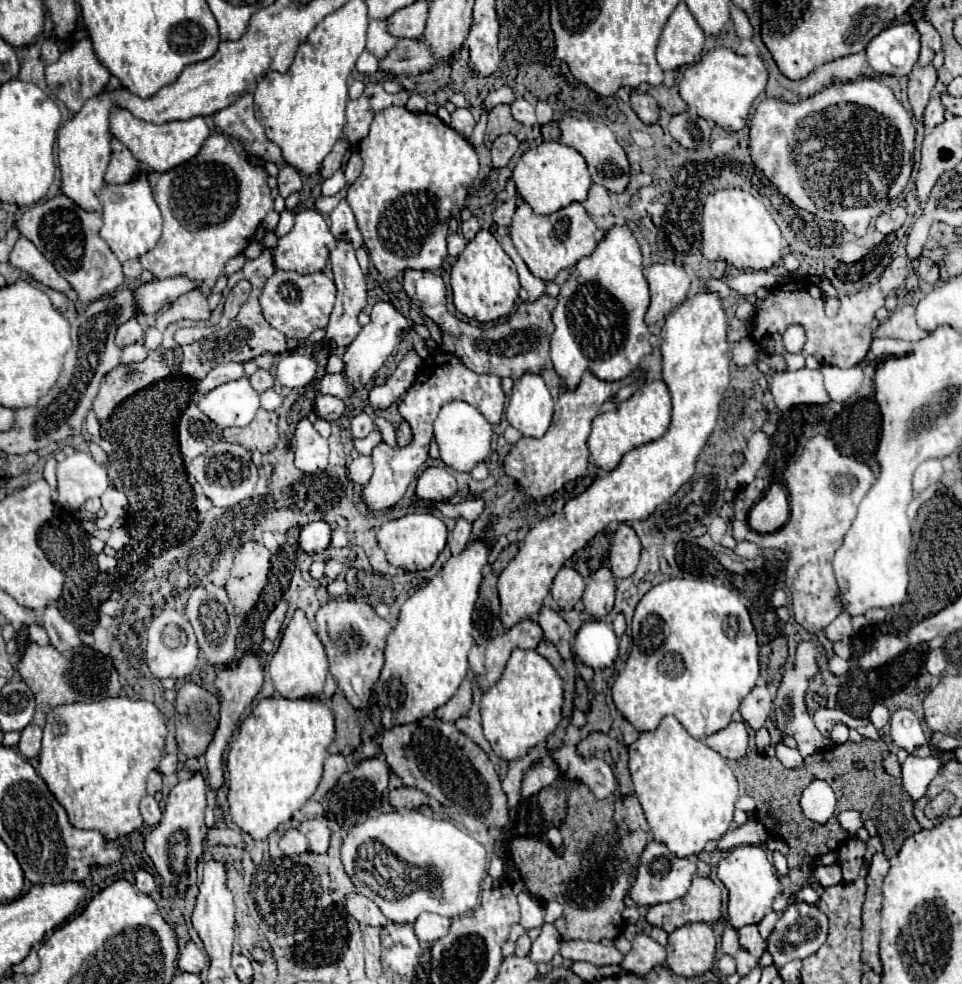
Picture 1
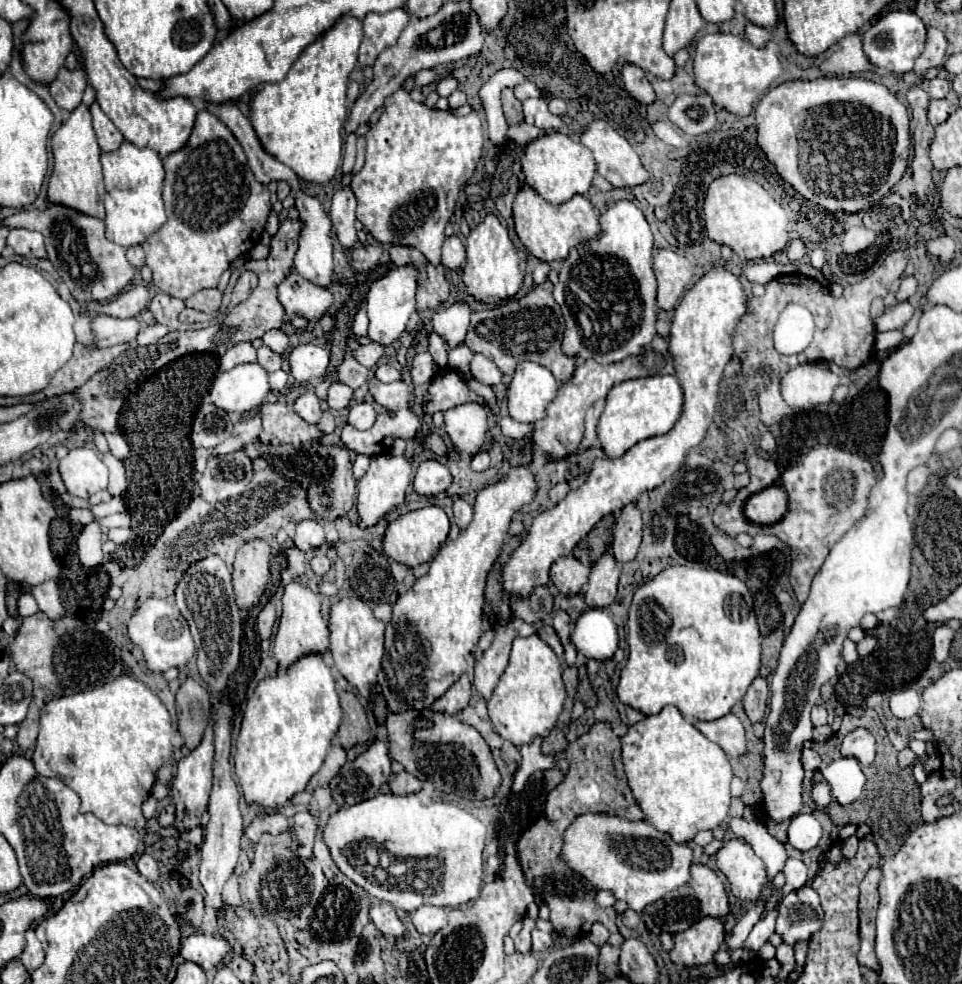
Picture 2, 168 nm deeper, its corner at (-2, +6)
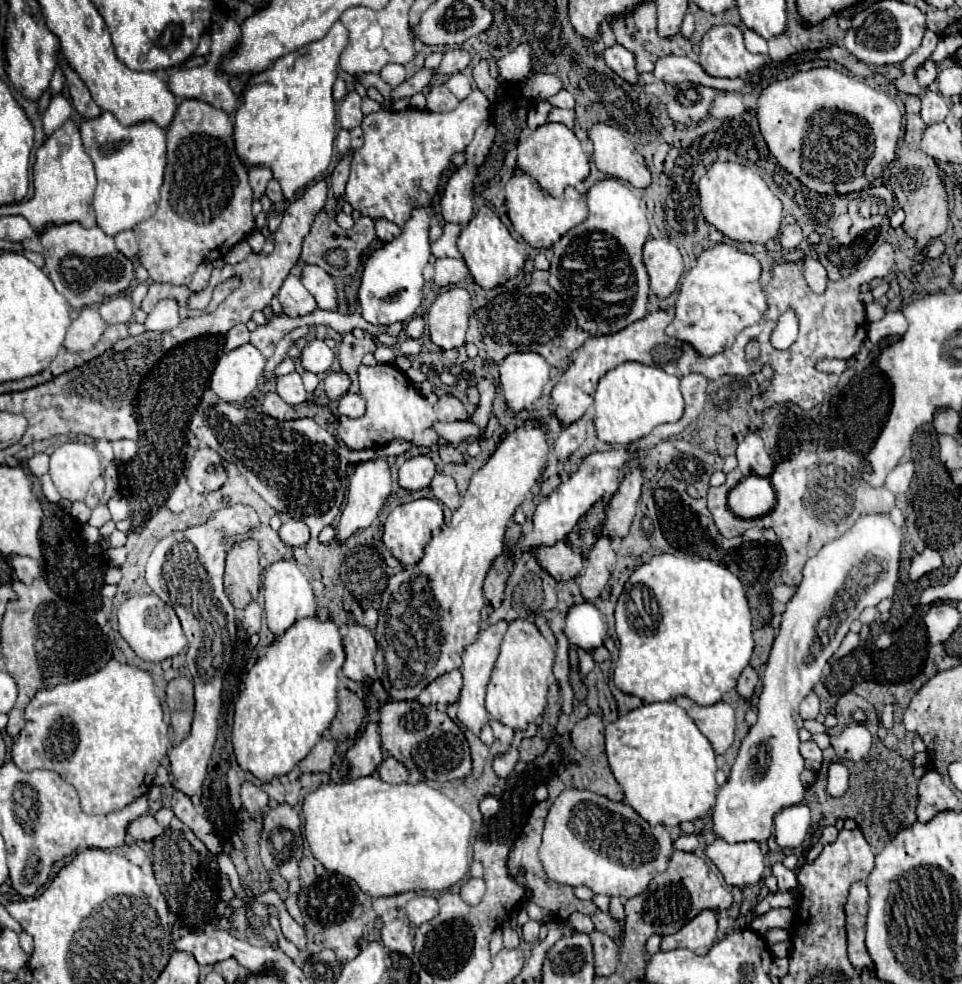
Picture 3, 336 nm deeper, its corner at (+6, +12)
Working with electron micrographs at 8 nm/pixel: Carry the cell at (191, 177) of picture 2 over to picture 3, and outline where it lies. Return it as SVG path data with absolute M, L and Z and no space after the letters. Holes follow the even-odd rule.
M198 99L180 101L168 129L168 163L158 211L132 229L140 243L138 259L148 269L150 279L158 283L188 285L198 265L222 259L236 243L240 243L254 231L252 189L248 185L248 169L240 163L234 151L232 129L234 121L226 111L216 109Z

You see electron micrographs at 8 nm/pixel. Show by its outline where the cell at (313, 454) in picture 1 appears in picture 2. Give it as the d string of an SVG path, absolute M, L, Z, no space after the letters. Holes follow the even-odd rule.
M304 393L302 397L296 399L294 403L294 411L310 425L318 425L322 411L320 411L320 401L314 393Z

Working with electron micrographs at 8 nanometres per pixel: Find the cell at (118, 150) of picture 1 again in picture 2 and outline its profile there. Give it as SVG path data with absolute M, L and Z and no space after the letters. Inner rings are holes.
M94 101L92 107L92 117L94 117L94 131L96 131L96 137L98 137L98 145L104 153L110 153L110 151L116 151L122 143L124 143L124 135L116 129L116 125L104 115L104 111L100 109L100 105Z

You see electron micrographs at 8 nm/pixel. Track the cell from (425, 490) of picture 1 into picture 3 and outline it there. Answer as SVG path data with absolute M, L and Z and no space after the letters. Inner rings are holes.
M418 455L410 457L398 471L398 483L400 487L408 491L418 491L430 485L432 477L436 475L436 465L432 463L430 457Z

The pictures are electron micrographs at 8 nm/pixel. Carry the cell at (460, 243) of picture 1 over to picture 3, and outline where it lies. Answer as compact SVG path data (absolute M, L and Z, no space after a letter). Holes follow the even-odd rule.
M444 257L444 259L438 259L434 267L436 267L434 283L436 283L438 287L456 285L456 283L460 283L462 279L466 279L466 277L470 275L464 259L446 259L446 257Z

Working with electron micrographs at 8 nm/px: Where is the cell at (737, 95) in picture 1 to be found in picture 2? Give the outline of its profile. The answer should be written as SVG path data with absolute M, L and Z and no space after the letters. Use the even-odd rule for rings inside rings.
M704 35L696 43L696 55L694 55L694 83L712 97L714 105L720 109L726 109L732 115L746 117L752 113L754 101L758 101L768 85L782 73L782 67L778 63L778 57L764 49L752 47L746 39L740 39L736 35Z

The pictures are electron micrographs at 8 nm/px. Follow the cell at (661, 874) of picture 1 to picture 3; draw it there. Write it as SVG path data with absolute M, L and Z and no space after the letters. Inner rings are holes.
M564 789L548 811L540 861L546 875L560 885L586 885L594 893L630 899L642 893L656 873L666 871L672 851L664 825L650 825L630 805L584 789Z

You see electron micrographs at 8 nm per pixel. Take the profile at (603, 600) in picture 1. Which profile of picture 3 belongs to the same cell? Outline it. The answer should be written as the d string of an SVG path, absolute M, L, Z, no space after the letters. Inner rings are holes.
M602 535L590 549L586 569L578 577L578 585L586 601L594 601L600 597L602 589L606 587L614 571L614 565L616 565L616 553L610 547L610 537Z

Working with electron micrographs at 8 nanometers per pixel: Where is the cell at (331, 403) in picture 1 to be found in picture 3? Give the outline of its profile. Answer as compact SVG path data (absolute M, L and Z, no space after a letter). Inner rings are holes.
M328 371L324 377L324 391L330 399L340 399L350 389L350 377L344 371Z

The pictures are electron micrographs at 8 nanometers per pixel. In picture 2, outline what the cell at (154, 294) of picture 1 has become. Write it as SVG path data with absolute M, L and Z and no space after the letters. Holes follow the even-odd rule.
M140 283L140 285L134 285L128 291L122 291L110 303L106 303L106 305L92 303L92 307L88 305L88 309L96 311L96 313L104 313L104 315L112 315L112 317L124 319L124 317L136 317L142 309L148 307L150 299L152 299L152 285Z

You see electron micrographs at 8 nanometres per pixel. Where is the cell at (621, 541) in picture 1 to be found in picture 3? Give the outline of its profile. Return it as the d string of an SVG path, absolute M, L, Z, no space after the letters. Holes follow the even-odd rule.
M634 467L618 485L618 491L606 507L606 533L610 539L626 537L630 523L634 519L636 503L640 499L640 487L643 484L644 467Z

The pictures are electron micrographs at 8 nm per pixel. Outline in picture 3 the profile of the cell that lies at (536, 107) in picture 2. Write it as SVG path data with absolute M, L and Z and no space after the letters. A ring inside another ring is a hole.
M552 109L548 121L564 123L566 127L574 129L574 125L576 125L576 113L574 113L574 109Z

